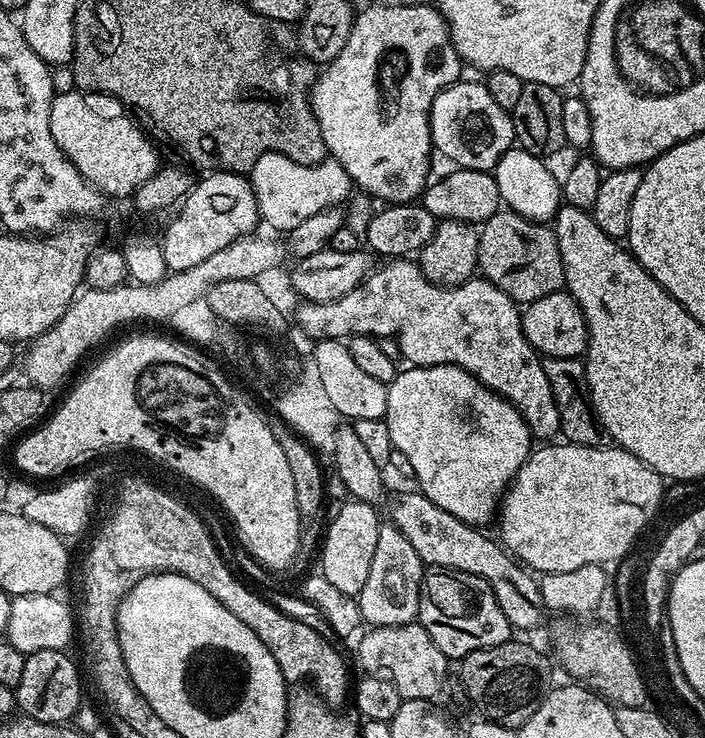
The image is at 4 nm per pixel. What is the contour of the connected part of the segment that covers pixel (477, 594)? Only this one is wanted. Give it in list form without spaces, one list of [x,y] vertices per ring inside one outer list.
[[[449,568],[425,571],[420,583],[418,622],[434,638],[434,646],[449,658],[469,656],[474,650],[504,644],[514,636],[512,624],[502,614],[492,587],[480,576],[452,572]]]

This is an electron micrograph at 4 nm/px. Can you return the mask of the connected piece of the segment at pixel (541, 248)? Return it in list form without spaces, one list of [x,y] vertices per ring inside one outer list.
[[[499,210],[484,221],[479,229],[478,272],[485,280],[489,280],[498,290],[505,292],[517,305],[527,306],[542,298],[554,294],[564,288],[564,267],[562,254],[558,250],[555,231],[547,223],[536,223],[519,216],[511,210]]]

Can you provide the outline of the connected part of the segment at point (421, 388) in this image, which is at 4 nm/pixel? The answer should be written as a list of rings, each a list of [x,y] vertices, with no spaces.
[[[439,364],[438,366],[408,366],[397,371],[396,377],[392,379],[388,385],[388,397],[386,398],[386,410],[384,411],[384,423],[388,426],[388,433],[392,439],[393,449],[401,451],[406,456],[407,461],[413,466],[413,477],[418,485],[419,491],[424,493],[426,498],[430,498],[430,502],[434,502],[434,506],[438,506],[442,510],[446,510],[450,514],[454,514],[454,518],[458,518],[462,522],[473,526],[484,526],[488,519],[493,519],[494,509],[499,505],[503,495],[508,491],[509,484],[516,477],[516,471],[526,462],[528,453],[533,451],[534,437],[528,431],[528,423],[518,414],[516,407],[509,400],[491,392],[489,388],[477,382],[476,377],[471,376],[466,370],[462,370],[457,364]]]

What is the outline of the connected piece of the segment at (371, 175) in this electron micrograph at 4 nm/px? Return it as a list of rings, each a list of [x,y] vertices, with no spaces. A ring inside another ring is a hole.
[[[372,4],[369,8],[364,8],[361,12],[359,9],[355,13],[350,38],[346,38],[346,46],[342,46],[338,58],[331,60],[317,75],[316,82],[312,86],[310,99],[312,101],[312,113],[316,116],[324,144],[328,148],[328,156],[336,160],[342,166],[342,170],[346,170],[346,174],[352,179],[353,185],[357,189],[361,188],[359,190],[361,193],[372,198],[377,196],[378,199],[384,200],[382,202],[385,205],[410,204],[421,199],[424,189],[430,183],[428,163],[431,162],[432,156],[434,157],[431,126],[428,124],[428,119],[431,116],[431,104],[440,91],[461,79],[460,68],[462,69],[460,55],[456,52],[456,48],[448,36],[448,23],[440,15],[439,7],[432,5],[431,8],[428,4]]]

